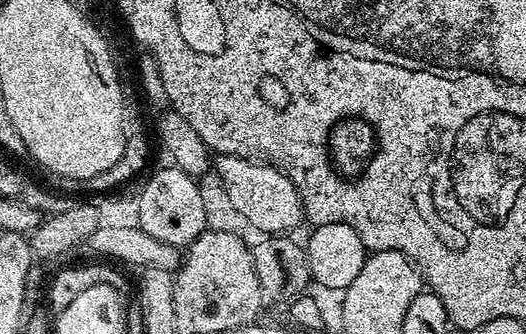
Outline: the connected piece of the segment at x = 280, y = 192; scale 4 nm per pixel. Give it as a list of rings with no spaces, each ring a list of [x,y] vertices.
[[[221,154],[215,159],[214,174],[217,174],[219,185],[224,186],[226,195],[230,196],[234,208],[242,212],[249,221],[253,231],[264,236],[280,236],[285,232],[299,227],[305,221],[304,207],[300,204],[300,193],[294,188],[294,184],[284,175],[284,171],[276,166],[269,166],[266,162],[251,158],[239,158],[233,154]]]

